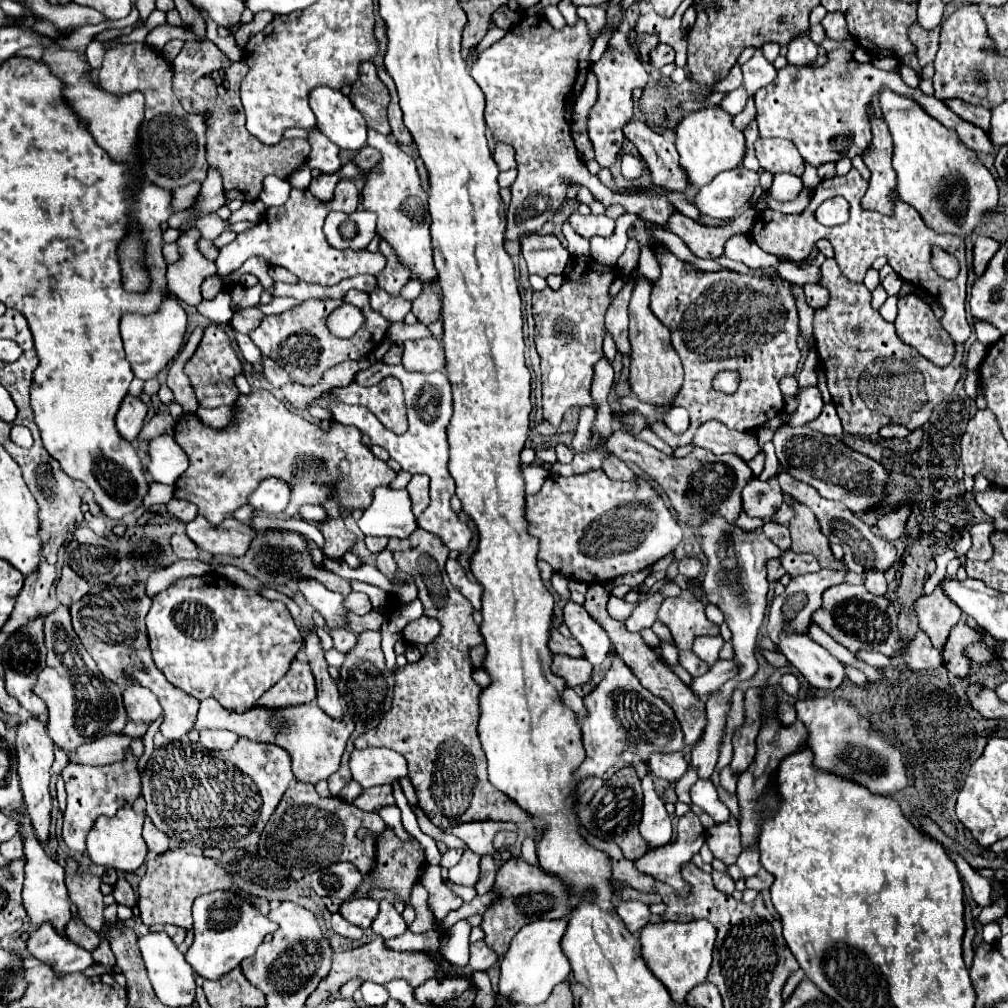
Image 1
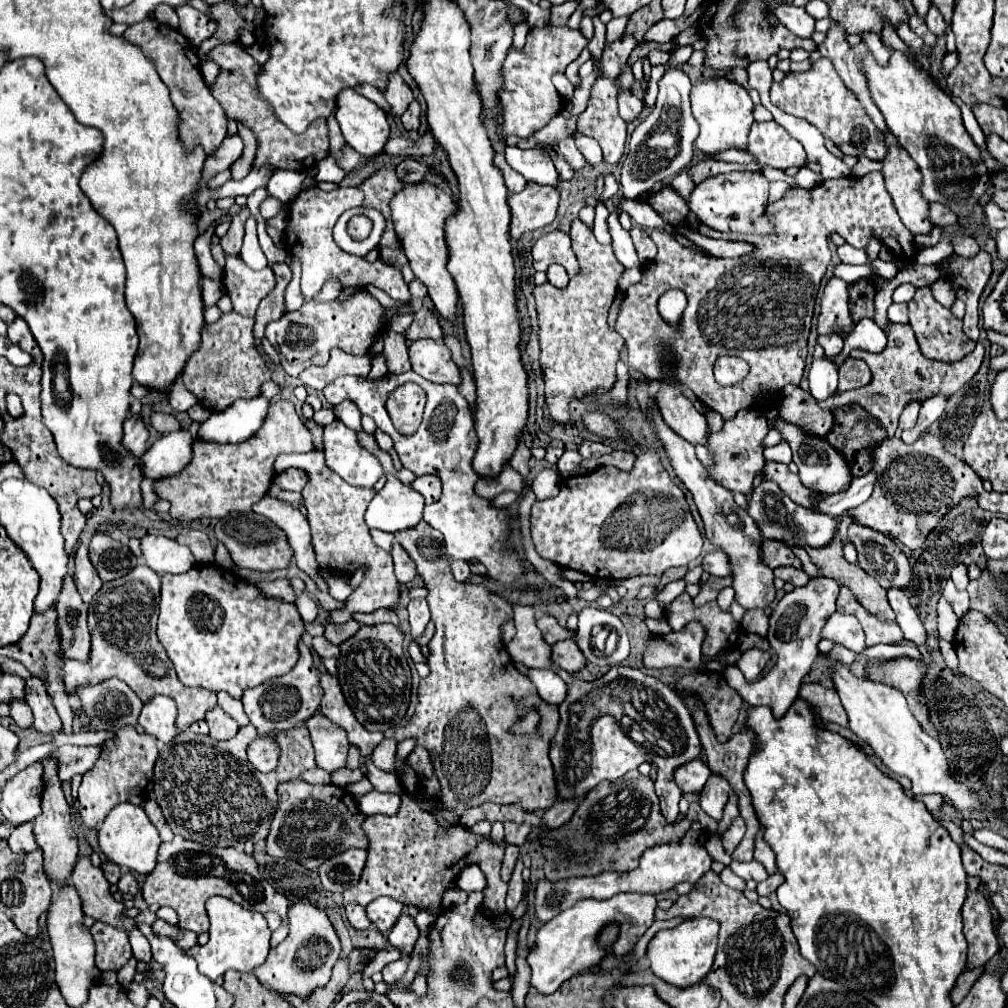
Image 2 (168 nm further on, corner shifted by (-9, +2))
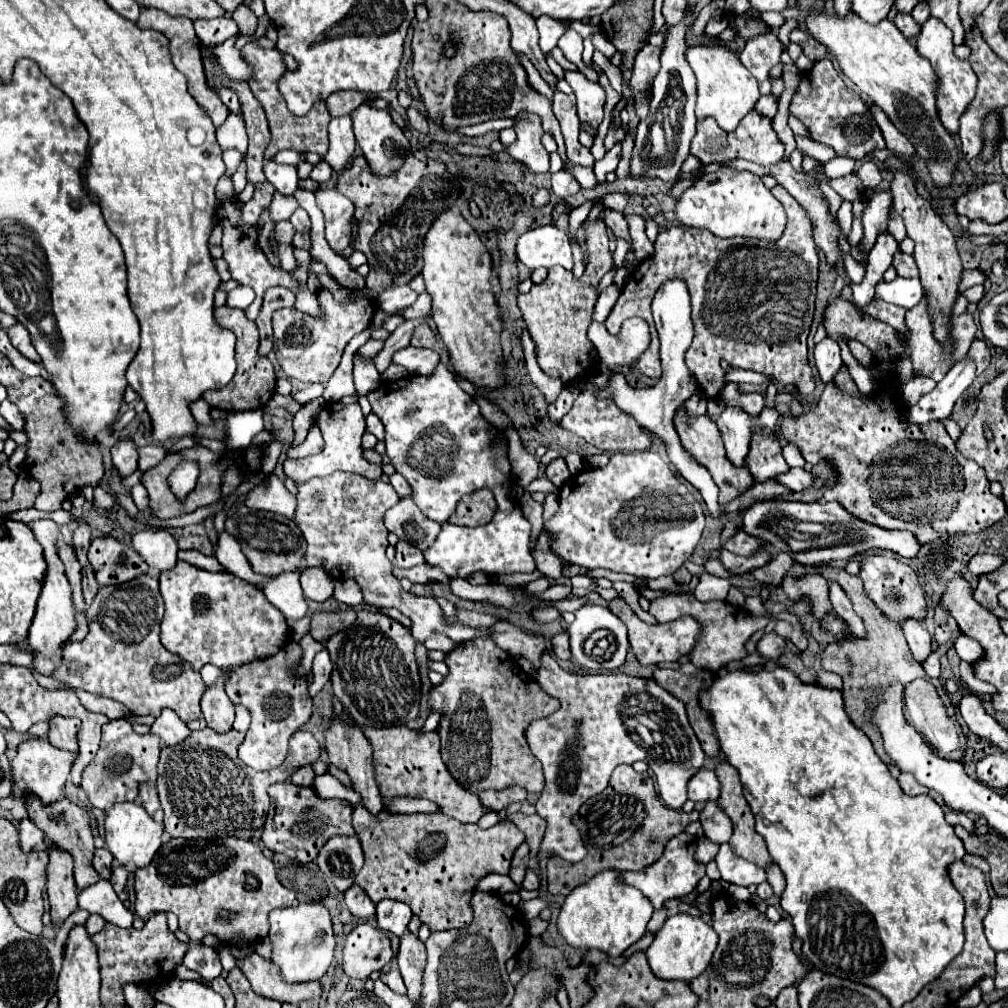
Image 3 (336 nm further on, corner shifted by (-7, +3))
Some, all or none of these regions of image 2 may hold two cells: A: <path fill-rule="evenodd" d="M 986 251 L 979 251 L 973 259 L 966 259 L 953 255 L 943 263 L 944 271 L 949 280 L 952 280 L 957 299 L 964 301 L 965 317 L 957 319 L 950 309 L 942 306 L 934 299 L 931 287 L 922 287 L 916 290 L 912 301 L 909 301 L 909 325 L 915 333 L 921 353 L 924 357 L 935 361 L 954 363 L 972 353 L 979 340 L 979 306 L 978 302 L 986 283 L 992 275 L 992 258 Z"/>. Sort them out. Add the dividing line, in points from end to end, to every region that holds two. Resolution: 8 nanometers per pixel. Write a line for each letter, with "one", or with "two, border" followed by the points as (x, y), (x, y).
A: two, border (963, 320), (962, 329), (975, 342)

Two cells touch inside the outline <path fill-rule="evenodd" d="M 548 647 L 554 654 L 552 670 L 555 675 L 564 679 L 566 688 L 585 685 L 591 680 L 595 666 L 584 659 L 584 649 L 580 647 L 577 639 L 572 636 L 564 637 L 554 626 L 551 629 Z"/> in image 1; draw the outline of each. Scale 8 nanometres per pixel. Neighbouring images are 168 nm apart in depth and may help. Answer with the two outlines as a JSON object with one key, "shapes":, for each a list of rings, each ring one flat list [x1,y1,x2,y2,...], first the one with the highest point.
{"shapes":[[[556,626,551,629,548,647,553,654,567,655,568,657,576,658,584,657,584,649,580,647,577,639,572,636,569,636,569,638,564,637,564,635,561,635,561,633,557,631]],[[554,654,552,670,555,675,560,675,560,678,564,679,566,688,574,688,578,685,585,685,591,680,595,666,584,657,576,658]]]}

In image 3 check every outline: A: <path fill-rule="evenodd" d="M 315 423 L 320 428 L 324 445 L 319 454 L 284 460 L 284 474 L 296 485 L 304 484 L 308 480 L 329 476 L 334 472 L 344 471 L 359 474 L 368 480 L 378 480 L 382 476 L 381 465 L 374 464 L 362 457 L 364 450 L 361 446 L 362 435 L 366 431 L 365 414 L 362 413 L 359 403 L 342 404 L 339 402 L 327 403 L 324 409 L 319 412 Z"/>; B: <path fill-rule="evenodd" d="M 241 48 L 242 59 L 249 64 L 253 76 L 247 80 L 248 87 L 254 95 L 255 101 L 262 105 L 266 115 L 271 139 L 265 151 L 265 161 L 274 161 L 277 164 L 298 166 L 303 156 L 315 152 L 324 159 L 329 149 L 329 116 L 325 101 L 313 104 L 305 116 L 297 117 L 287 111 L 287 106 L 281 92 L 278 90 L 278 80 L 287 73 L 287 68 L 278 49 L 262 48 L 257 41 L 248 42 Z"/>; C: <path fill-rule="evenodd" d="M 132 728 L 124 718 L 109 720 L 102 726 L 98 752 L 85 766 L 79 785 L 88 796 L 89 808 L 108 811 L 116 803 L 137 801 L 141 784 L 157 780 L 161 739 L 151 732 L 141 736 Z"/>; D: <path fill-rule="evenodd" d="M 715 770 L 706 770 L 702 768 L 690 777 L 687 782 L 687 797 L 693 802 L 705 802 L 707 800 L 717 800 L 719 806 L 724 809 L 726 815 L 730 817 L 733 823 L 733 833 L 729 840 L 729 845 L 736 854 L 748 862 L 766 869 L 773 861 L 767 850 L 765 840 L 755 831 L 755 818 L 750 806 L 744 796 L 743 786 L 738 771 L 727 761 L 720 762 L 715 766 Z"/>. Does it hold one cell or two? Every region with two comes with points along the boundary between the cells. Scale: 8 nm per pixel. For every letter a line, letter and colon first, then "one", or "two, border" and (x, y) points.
A: one
B: two, border (303, 155), (290, 149), (281, 149), (271, 160)
C: one
D: two, border (714, 770), (719, 784), (718, 799)

